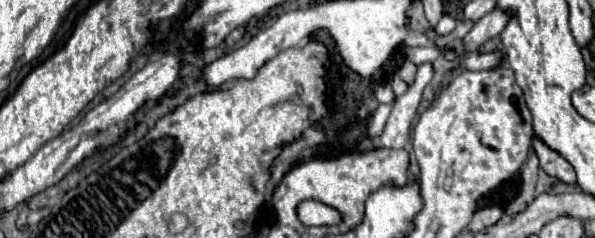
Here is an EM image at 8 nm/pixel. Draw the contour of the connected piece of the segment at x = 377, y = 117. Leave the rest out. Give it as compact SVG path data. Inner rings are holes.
M378 105L378 109L372 115L372 125L368 129L368 137L370 139L378 137L384 131L384 125L386 125L386 119L388 119L390 111L392 111L392 105Z

